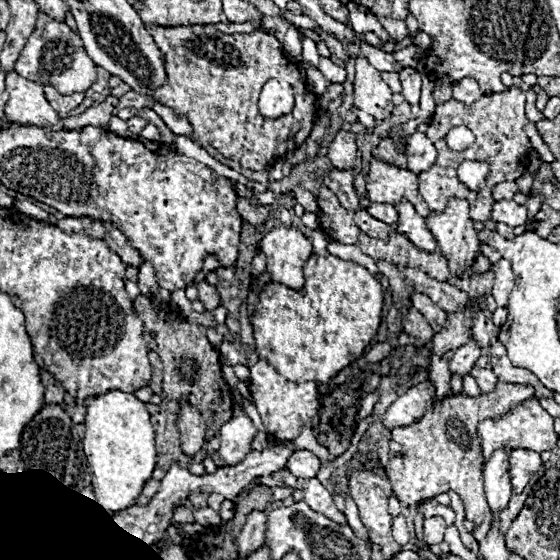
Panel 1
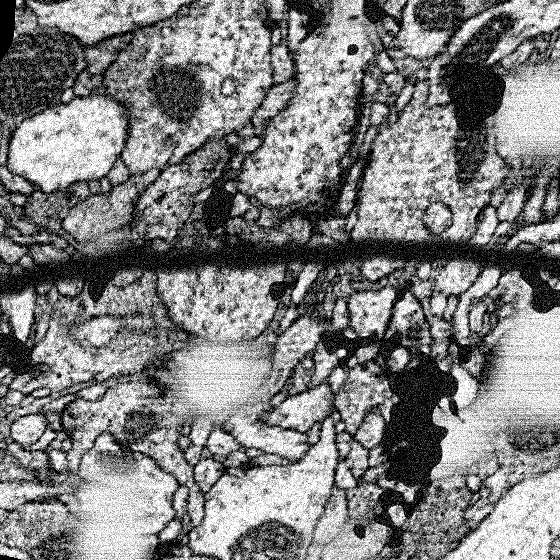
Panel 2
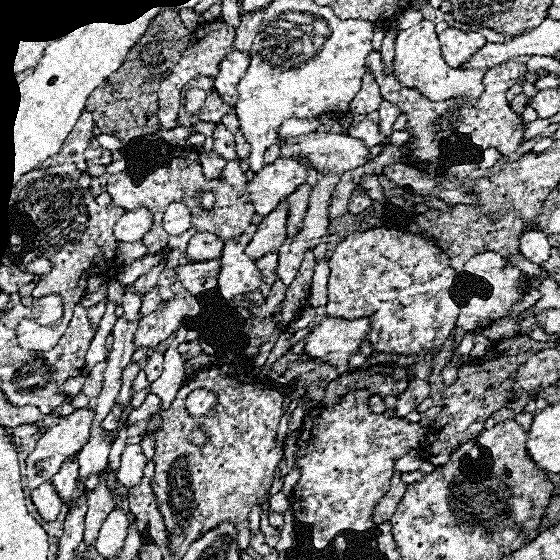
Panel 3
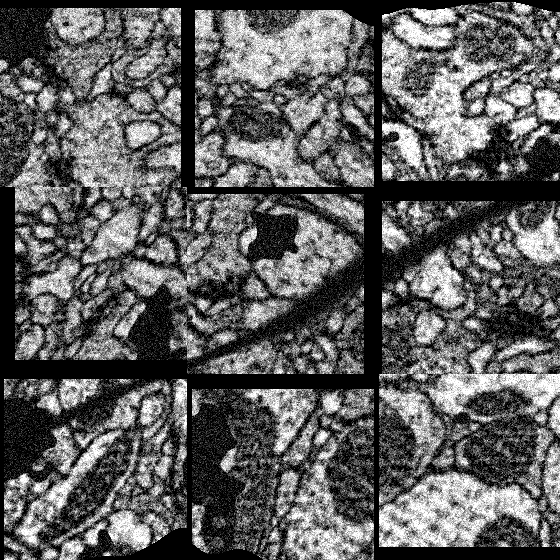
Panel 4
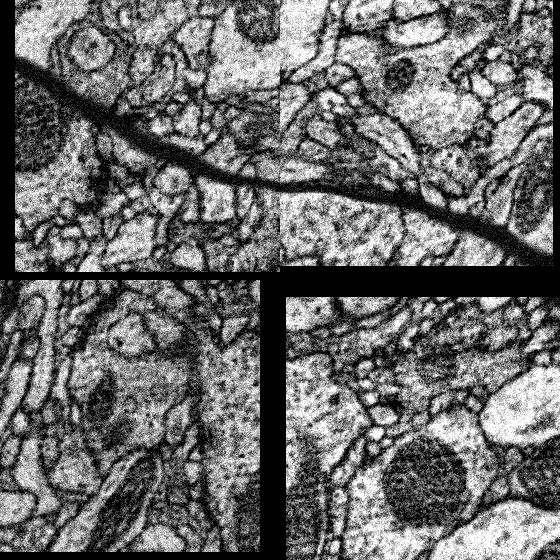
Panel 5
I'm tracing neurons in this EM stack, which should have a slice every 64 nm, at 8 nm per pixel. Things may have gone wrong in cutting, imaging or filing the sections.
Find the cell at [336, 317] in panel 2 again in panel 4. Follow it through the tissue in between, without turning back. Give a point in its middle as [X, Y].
[203, 209]

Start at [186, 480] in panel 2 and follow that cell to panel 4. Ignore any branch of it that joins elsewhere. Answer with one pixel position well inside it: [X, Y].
[427, 90]

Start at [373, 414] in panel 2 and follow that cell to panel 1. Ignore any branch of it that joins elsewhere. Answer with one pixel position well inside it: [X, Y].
[506, 190]

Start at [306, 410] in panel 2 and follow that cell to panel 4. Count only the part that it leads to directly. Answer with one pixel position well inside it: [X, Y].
[205, 160]

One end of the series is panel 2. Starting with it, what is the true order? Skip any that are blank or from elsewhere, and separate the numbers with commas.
2, 3, 1, 5, 4

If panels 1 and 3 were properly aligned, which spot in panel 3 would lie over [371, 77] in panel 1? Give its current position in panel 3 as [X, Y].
[149, 323]

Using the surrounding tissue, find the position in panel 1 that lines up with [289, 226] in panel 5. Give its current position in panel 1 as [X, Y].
[336, 276]

